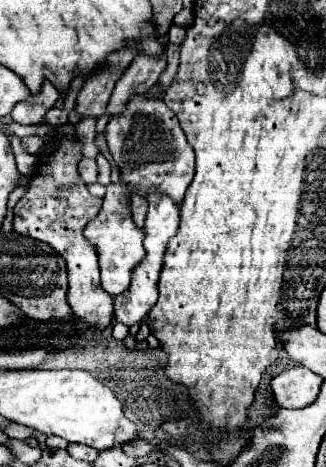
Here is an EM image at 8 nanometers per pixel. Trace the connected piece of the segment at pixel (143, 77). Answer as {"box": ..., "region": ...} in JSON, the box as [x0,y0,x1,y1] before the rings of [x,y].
{"box":[106,53,166,117],"region":[[[166,53],[158,57],[136,55],[136,59],[128,65],[128,71],[124,71],[124,75],[118,79],[106,113],[110,113],[112,117],[120,115],[120,111],[124,111],[124,103],[128,103],[132,95],[146,93],[158,81],[164,69],[166,69]]]}

